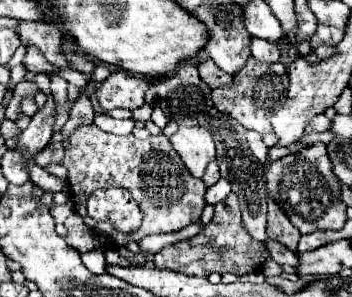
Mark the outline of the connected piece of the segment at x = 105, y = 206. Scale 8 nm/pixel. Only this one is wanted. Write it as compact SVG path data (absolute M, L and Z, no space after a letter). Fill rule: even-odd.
M107 187L95 189L93 195L87 199L89 217L101 221L109 219L115 227L123 233L131 233L139 229L139 207L133 201L131 193L123 187Z

